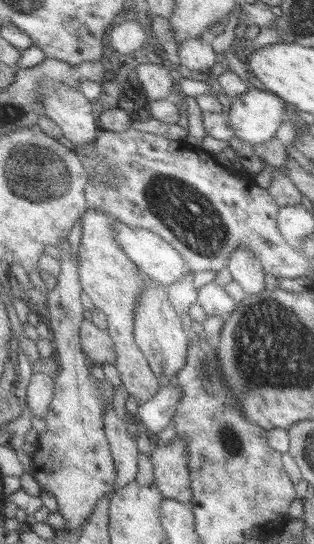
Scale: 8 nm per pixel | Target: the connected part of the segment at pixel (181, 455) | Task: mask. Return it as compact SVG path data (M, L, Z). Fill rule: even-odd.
M179 437L169 439L163 447L155 446L148 454L152 463L155 487L167 499L189 504L191 501L190 473L187 449Z

